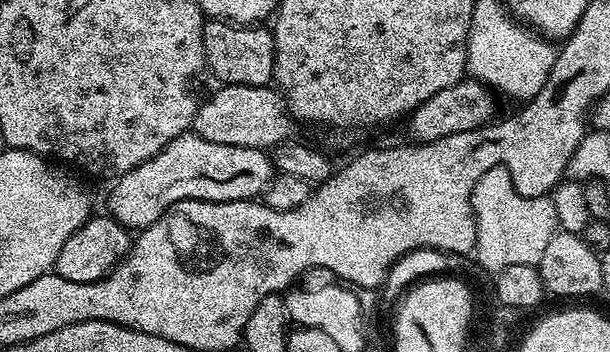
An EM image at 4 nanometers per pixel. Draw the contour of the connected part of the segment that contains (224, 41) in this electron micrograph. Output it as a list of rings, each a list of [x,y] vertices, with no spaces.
[[[220,18],[204,21],[205,69],[228,86],[270,86],[274,76],[274,32],[262,24],[235,24]]]

